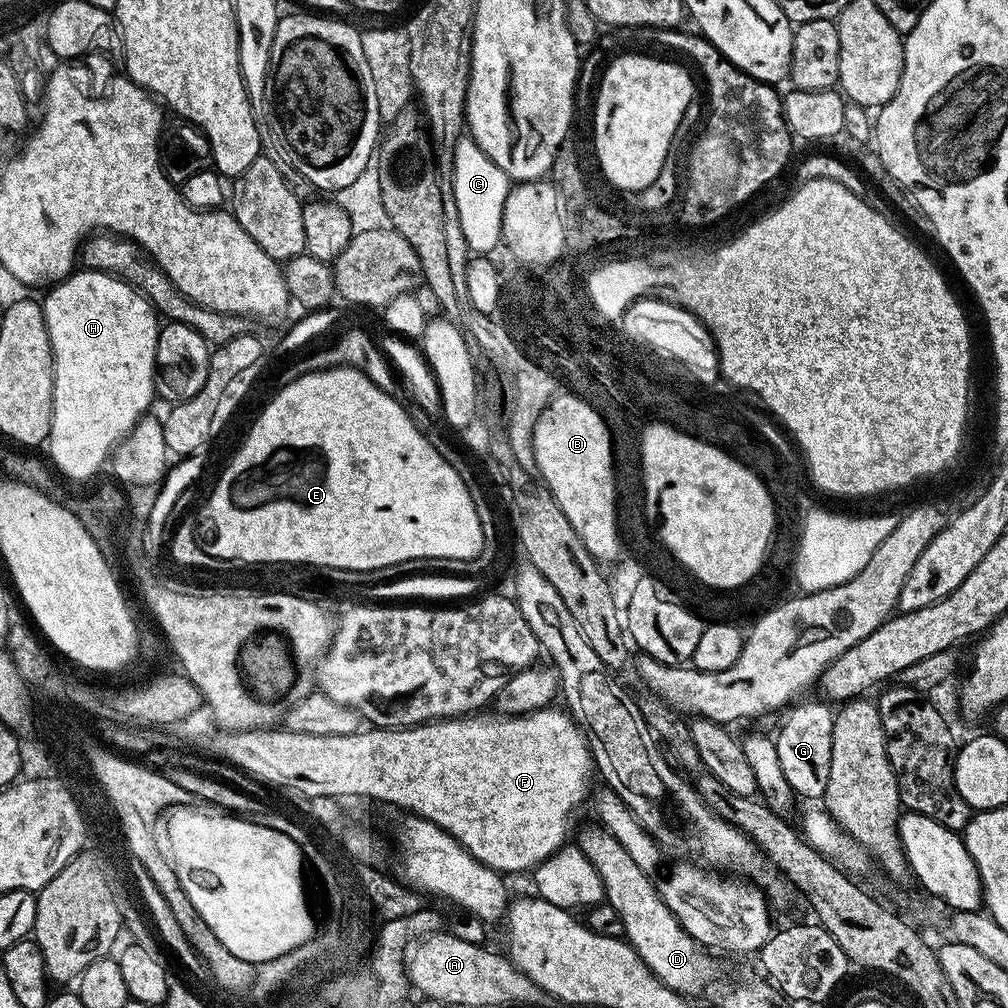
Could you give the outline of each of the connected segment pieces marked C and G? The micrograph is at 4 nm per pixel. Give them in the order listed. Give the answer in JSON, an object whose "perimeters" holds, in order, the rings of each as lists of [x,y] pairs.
{"perimeters":[[[[470,138],[456,141],[454,150],[454,198],[457,199],[458,216],[461,218],[462,234],[469,249],[476,254],[491,253],[491,248],[501,243],[502,210],[510,181],[507,174]]],[[[817,698],[805,703],[802,701],[797,701],[788,710],[791,711],[774,739],[782,774],[793,793],[797,797],[805,796],[808,802],[816,802],[823,797],[826,782],[830,782],[830,742],[834,738],[834,712],[828,709],[831,707],[823,699]]]]}

